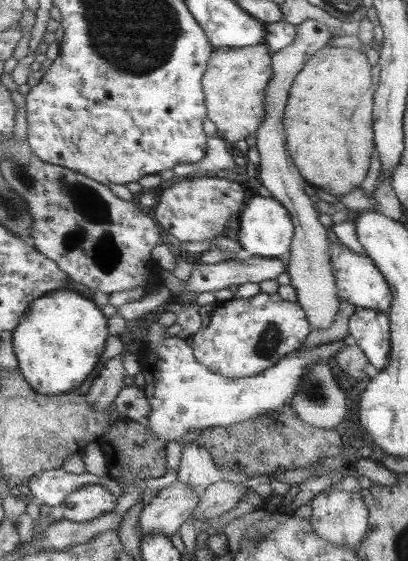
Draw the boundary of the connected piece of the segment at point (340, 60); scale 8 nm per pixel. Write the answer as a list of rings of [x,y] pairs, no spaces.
[[[325,46],[315,53],[298,74],[287,103],[287,142],[291,142],[289,150],[299,166],[306,182],[313,187],[321,188],[335,197],[345,196],[361,186],[371,168],[371,154],[376,148],[373,134],[373,66],[369,58],[359,46],[332,47]]]

